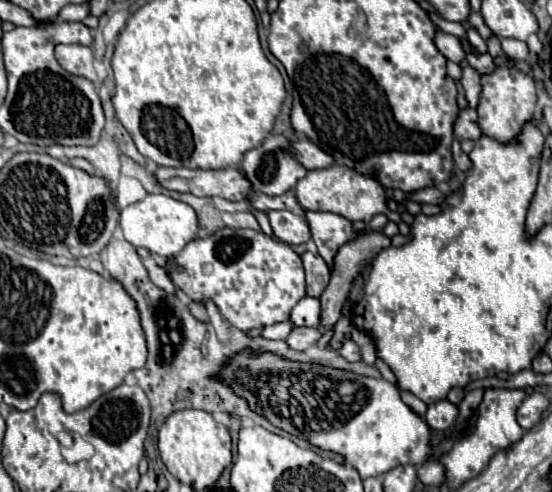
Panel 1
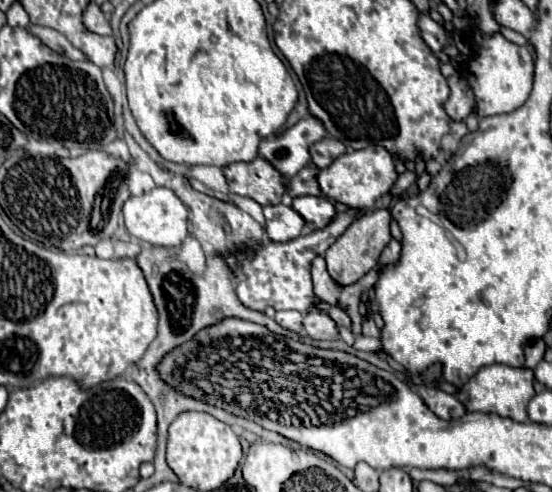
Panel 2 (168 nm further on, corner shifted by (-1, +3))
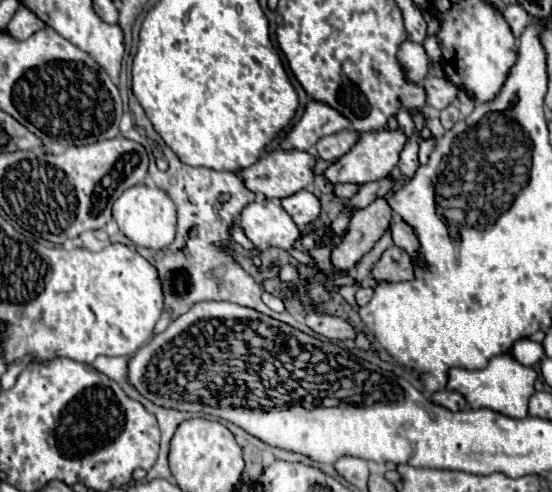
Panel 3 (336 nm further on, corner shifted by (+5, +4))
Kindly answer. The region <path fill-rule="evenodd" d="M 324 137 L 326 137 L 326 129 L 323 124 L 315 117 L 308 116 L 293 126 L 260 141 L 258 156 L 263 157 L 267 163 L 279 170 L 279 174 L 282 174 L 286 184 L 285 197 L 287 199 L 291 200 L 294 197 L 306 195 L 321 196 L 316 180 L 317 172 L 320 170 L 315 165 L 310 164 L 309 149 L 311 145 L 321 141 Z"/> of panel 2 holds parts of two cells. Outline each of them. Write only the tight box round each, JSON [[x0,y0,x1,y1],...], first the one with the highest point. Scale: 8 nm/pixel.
[[258,116,326,180],[285,165,321,200]]

